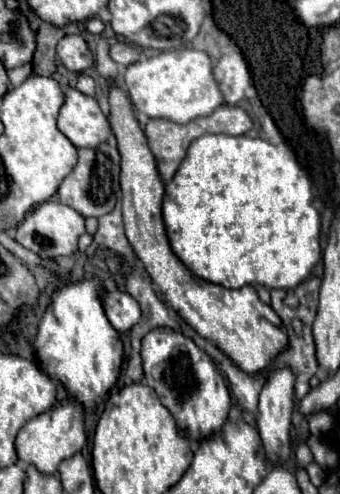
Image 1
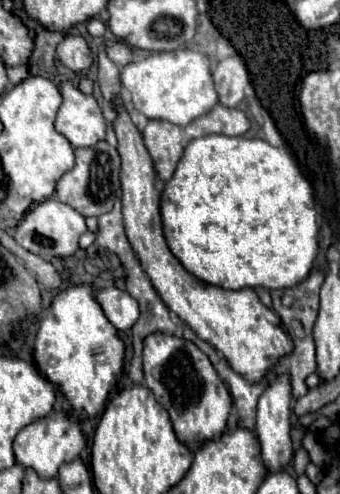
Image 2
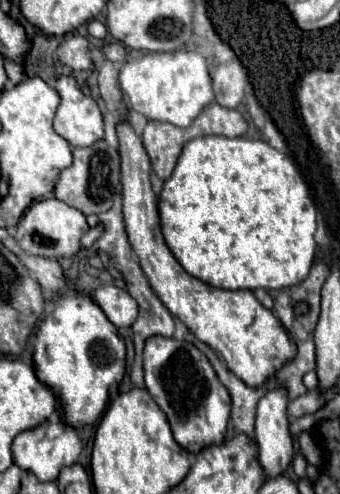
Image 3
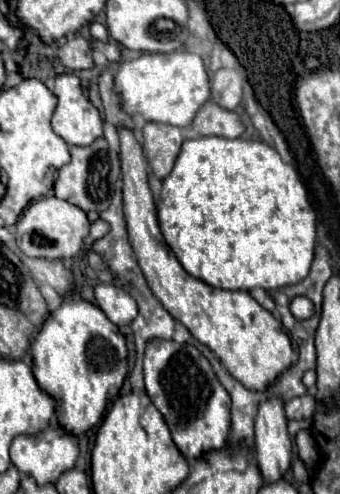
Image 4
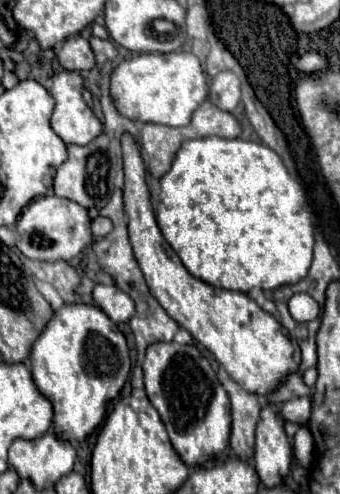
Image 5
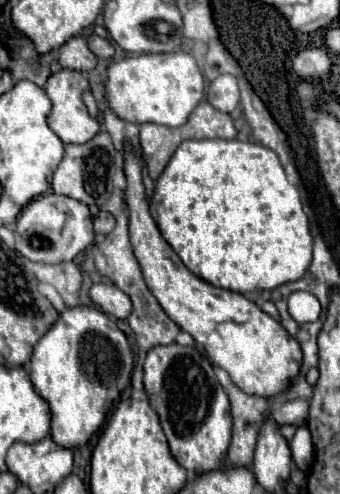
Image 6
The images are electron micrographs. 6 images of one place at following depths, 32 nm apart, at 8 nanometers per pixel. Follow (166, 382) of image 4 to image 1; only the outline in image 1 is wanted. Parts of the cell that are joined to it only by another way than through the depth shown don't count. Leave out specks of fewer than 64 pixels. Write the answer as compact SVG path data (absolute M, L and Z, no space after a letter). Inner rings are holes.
M154 328L142 340L142 362L146 384L152 386L160 402L178 420L178 426L188 432L190 438L200 440L208 432L224 426L230 412L230 392L222 374L218 374L212 358L200 350L188 336L170 328Z

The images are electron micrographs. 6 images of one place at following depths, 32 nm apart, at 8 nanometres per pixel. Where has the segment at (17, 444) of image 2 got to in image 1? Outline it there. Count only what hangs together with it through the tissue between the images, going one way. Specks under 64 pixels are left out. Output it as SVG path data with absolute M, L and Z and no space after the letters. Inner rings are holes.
M66 396L66 400L52 406L48 412L38 414L30 422L22 426L16 438L16 450L18 458L26 464L36 464L40 472L56 472L60 462L78 450L86 446L86 434L84 434L84 406Z

